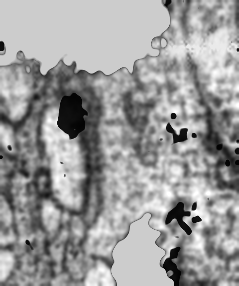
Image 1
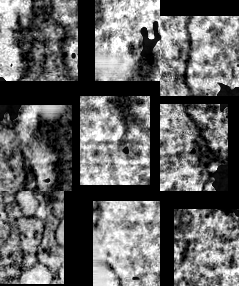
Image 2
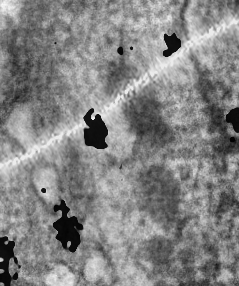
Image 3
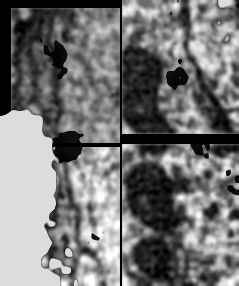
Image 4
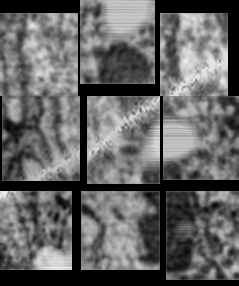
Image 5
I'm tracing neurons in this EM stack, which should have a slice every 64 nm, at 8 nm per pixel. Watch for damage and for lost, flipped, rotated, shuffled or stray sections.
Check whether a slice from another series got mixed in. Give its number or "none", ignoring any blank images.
none

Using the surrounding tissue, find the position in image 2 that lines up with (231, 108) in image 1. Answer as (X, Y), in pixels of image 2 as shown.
(214, 119)

